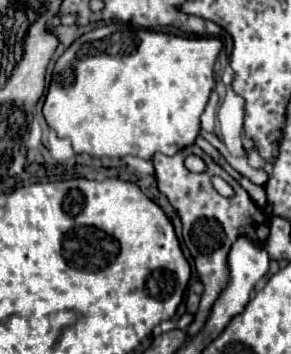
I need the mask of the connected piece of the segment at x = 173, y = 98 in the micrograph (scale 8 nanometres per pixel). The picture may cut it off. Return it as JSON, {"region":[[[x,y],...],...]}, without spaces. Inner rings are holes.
{"region":[[[116,23],[98,27],[74,41],[56,61],[54,77],[42,107],[46,123],[58,137],[68,137],[78,155],[136,155],[142,159],[152,159],[156,153],[176,155],[192,145],[200,133],[200,115],[214,87],[214,63],[222,48],[223,43],[216,37],[188,39],[146,29],[132,31],[128,25],[122,25],[120,31]]]}

